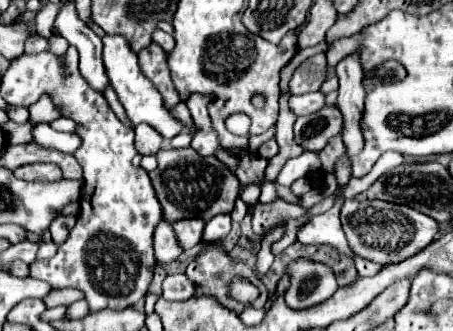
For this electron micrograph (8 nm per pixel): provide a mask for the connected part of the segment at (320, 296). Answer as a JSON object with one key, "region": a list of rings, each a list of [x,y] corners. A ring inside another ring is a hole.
{"region":[[[298,258],[288,264],[286,274],[290,276],[286,304],[292,310],[304,310],[322,304],[338,290],[336,274],[320,262]]]}

